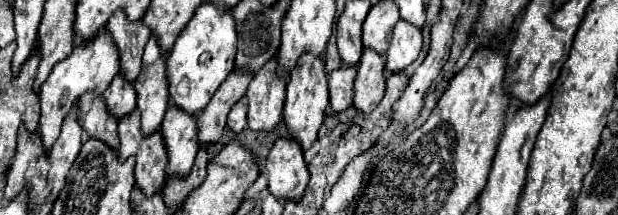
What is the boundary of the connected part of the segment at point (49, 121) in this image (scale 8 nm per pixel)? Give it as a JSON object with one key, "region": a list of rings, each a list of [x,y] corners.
{"region":[[[99,29],[99,33],[91,41],[83,41],[75,45],[71,55],[59,65],[53,67],[47,81],[41,85],[41,121],[39,121],[39,133],[43,137],[45,149],[49,149],[55,139],[59,137],[63,119],[71,111],[73,103],[85,93],[95,91],[103,93],[107,85],[113,81],[113,77],[119,73],[119,49],[115,49],[115,41],[111,41],[111,35],[105,29]]]}

